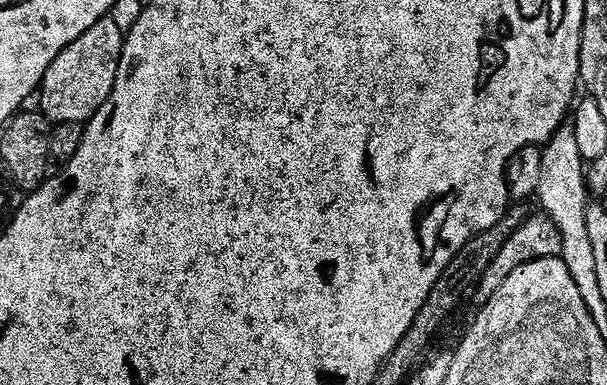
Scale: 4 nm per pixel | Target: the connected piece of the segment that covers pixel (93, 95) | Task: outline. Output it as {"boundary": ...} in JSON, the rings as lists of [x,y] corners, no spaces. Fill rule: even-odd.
{"boundary":[[[113,18],[95,22],[87,34],[75,38],[71,46],[67,46],[51,62],[44,80],[41,82],[39,110],[53,124],[63,122],[79,122],[85,124],[107,102],[111,90],[115,86],[115,78],[121,61],[121,51],[125,45],[126,33],[121,32]]]}

